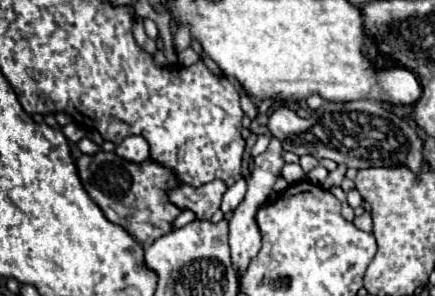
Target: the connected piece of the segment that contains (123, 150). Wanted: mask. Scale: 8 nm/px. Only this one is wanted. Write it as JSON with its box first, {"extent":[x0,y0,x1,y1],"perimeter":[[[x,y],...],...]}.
{"extent":[114,135,148,163],"perimeter":[[[138,135],[126,137],[120,145],[116,145],[114,153],[126,161],[144,163],[148,159],[148,141],[144,137],[138,137]]]}

